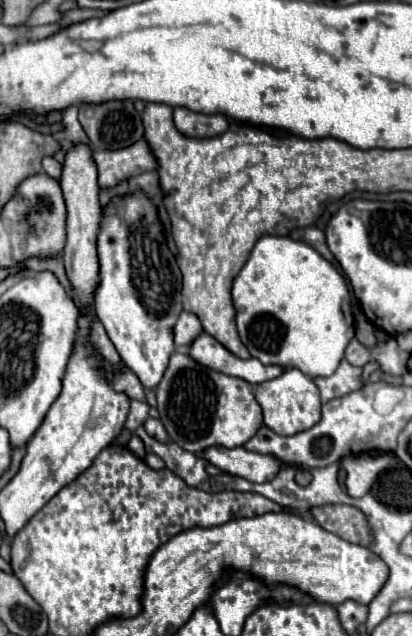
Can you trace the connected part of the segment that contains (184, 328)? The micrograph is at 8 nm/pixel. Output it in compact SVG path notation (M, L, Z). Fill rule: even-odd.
M182 311L176 325L172 327L172 333L174 333L174 343L178 347L188 347L202 333L202 325L198 323L196 315Z

